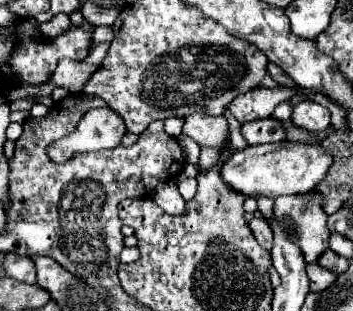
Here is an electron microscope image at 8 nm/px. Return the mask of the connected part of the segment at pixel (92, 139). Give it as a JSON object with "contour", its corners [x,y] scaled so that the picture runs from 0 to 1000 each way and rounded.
{"contour":[[[263,347],[235,367],[212,424],[167,457],[156,457],[139,482],[144,514],[178,521],[201,508],[212,489],[258,489],[292,476],[337,469],[354,431],[348,386],[314,347]]]}

